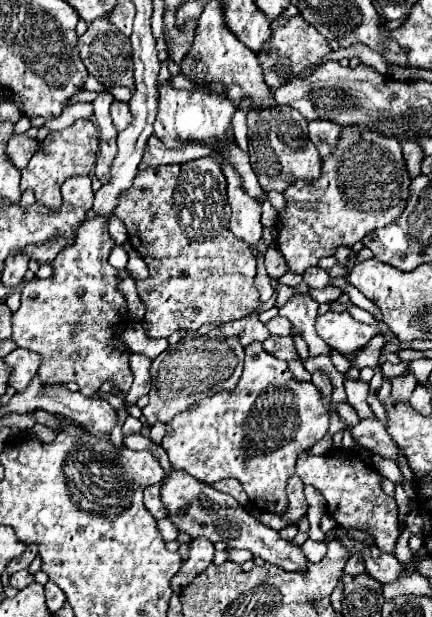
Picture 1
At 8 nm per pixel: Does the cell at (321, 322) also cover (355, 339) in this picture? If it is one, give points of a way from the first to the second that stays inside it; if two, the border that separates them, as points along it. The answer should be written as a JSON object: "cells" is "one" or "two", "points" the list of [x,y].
{"cells":"one","points":[[337,336]]}

